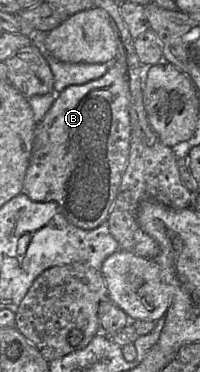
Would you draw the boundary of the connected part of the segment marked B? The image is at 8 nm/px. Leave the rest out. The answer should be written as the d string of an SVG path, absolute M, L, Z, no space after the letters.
M114 60L109 64L108 70L101 78L90 81L83 85L72 85L55 95L55 100L42 119L36 126L31 157L26 170L23 193L34 202L55 202L60 207L68 222L74 226L92 230L105 223L115 201L117 191L126 169L130 149L130 117L129 117L129 91L123 78L120 65Z

